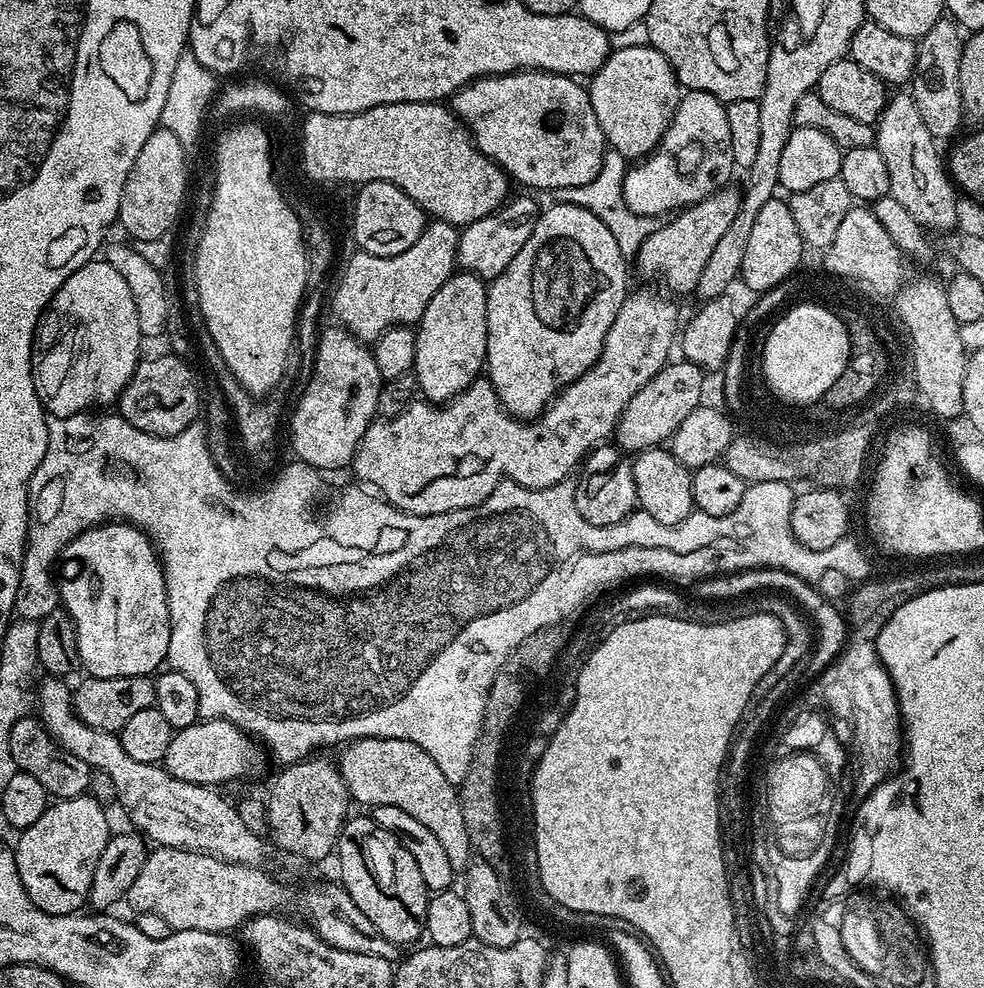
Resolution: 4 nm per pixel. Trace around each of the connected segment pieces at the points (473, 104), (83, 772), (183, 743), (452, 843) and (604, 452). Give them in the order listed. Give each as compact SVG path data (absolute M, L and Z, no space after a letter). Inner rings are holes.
M535 70L483 76L457 90L456 95L451 97L450 107L457 120L471 132L472 142L478 151L496 161L497 166L515 183L517 180L528 188L541 190L573 188L586 186L586 182L592 181L598 170L602 170L606 141L602 126L598 126L598 118L594 115L588 89L579 79Z
M25 714L17 719L10 733L10 749L19 771L38 778L49 797L69 800L85 795L91 789L94 769L82 762L82 758L74 758L74 754L61 748L56 739L44 729L44 723L35 715Z
M201 718L195 724L173 731L170 746L166 746L162 767L174 778L191 784L221 786L220 784L228 784L231 780L262 775L264 756L266 757L265 749L237 724L231 724L229 720Z
M362 738L349 740L339 749L338 767L348 787L349 797L360 804L368 804L369 809L378 806L398 806L398 810L406 810L417 822L422 822L438 843L446 849L446 858L450 858L450 866L454 870L468 867L474 849L466 834L466 822L462 822L462 806L457 785L450 783L446 774L438 770L434 758L422 750L422 746L414 746L414 742L406 742L398 738Z
M605 442L592 449L582 461L582 467L579 469L578 477L574 484L574 495L576 497L576 509L586 522L594 526L606 526L612 529L615 524L624 524L627 516L632 511L637 511L636 487L634 486L634 474L632 473L632 460L625 453L616 447L615 443Z

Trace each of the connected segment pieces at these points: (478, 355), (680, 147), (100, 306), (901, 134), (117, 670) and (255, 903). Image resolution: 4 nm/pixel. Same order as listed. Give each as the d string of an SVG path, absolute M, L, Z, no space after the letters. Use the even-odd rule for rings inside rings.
M457 270L451 278L438 286L438 294L430 298L422 318L415 325L416 349L414 350L414 375L419 395L429 402L453 400L485 371L488 355L488 327L486 326L486 298L488 284L472 272Z
M685 91L680 98L680 105L676 107L674 118L660 139L660 145L647 158L641 159L635 166L629 167L624 173L624 197L626 206L634 210L639 216L663 217L663 212L675 213L683 210L689 204L696 204L706 199L718 189L725 187L734 173L732 155L730 154L730 125L726 122L725 101L714 94L705 92Z
M105 258L86 261L50 298L32 338L32 377L49 417L115 405L141 359L137 307L126 280Z
M907 91L900 92L885 103L880 119L875 125L876 142L874 147L882 154L886 161L886 170L890 174L890 194L925 229L953 228L956 223L956 205L958 192L946 171L945 161L940 160L937 141L926 130L926 122L922 122L922 114L918 114L918 106L912 101Z
M105 522L78 534L60 555L58 587L60 604L74 618L80 663L88 676L152 676L167 661L172 631L164 565L142 529Z
M157 847L149 851L148 860L142 866L142 874L134 878L134 886L130 886L126 900L136 907L137 913L159 914L175 931L206 930L207 932L231 933L231 928L239 929L241 925L252 919L253 916L267 916L269 914L287 913L287 908L293 904L300 911L299 919L313 932L317 932L325 942L338 950L346 950L354 954L370 954L389 962L401 959L401 949L390 938L382 938L378 934L378 926L354 906L354 898L339 883L312 884L305 892L295 892L288 884L275 880L265 869L251 864L235 864L205 852L191 852L189 848Z

